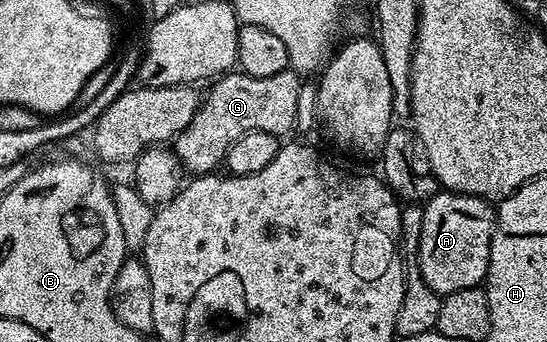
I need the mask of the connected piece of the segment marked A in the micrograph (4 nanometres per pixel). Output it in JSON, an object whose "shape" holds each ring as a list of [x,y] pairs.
{"shape":[[[441,189],[427,202],[423,203],[422,240],[420,241],[420,271],[422,280],[434,293],[441,296],[462,292],[462,288],[480,286],[488,277],[490,264],[490,244],[492,232],[496,229],[496,210],[486,198],[475,198],[472,194],[453,194]]]}

